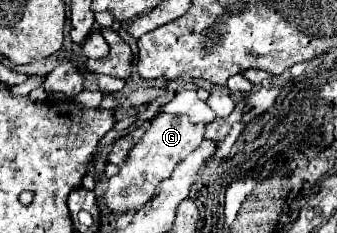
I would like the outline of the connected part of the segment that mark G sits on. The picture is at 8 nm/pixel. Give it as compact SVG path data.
M159 113L153 119L151 127L145 131L143 139L139 139L129 149L129 155L121 163L119 173L107 179L107 189L103 193L107 209L113 215L123 215L123 213L139 211L141 207L145 207L145 203L153 199L157 185L173 173L175 165L201 145L203 135L205 135L205 125L191 123L187 115Z

